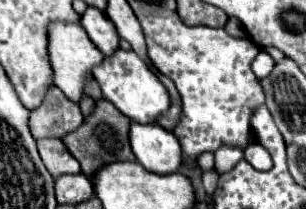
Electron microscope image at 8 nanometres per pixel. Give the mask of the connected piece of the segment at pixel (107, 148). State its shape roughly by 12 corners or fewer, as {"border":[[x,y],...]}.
{"border":[[96,100],[82,128],[62,138],[92,178],[108,162],[134,160],[122,116]]}

